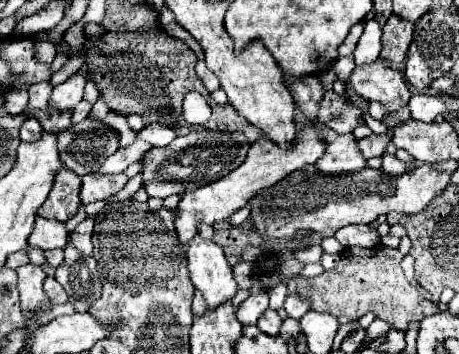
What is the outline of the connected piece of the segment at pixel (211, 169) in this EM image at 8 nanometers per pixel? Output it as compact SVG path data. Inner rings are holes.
M192 130L186 136L174 138L164 148L150 148L144 156L144 188L148 196L166 198L170 194L182 194L224 178L236 170L248 152L248 142L240 132L216 132L216 130Z

